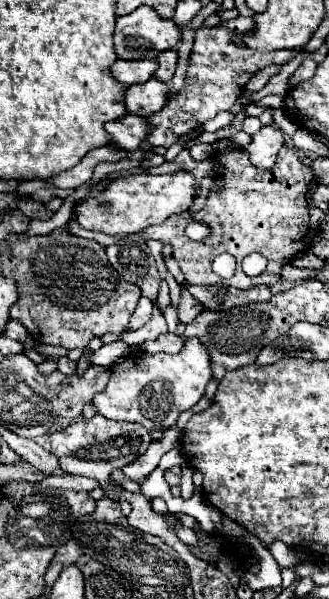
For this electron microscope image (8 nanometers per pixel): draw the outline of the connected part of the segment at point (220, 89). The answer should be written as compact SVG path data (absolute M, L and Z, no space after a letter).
M202 27L196 31L196 41L194 41L194 51L190 55L190 75L186 77L184 89L176 97L168 97L166 107L158 111L156 115L150 117L152 121L152 133L148 135L148 143L154 147L170 147L174 145L180 137L188 135L196 127L200 127L204 121L216 117L220 111L228 111L238 95L242 93L244 85L266 65L270 63L286 63L290 57L294 57L296 51L304 51L304 47L294 49L294 51L280 51L280 53L256 53L250 51L248 47L240 47L234 43L232 33L228 27L216 27L208 29Z

